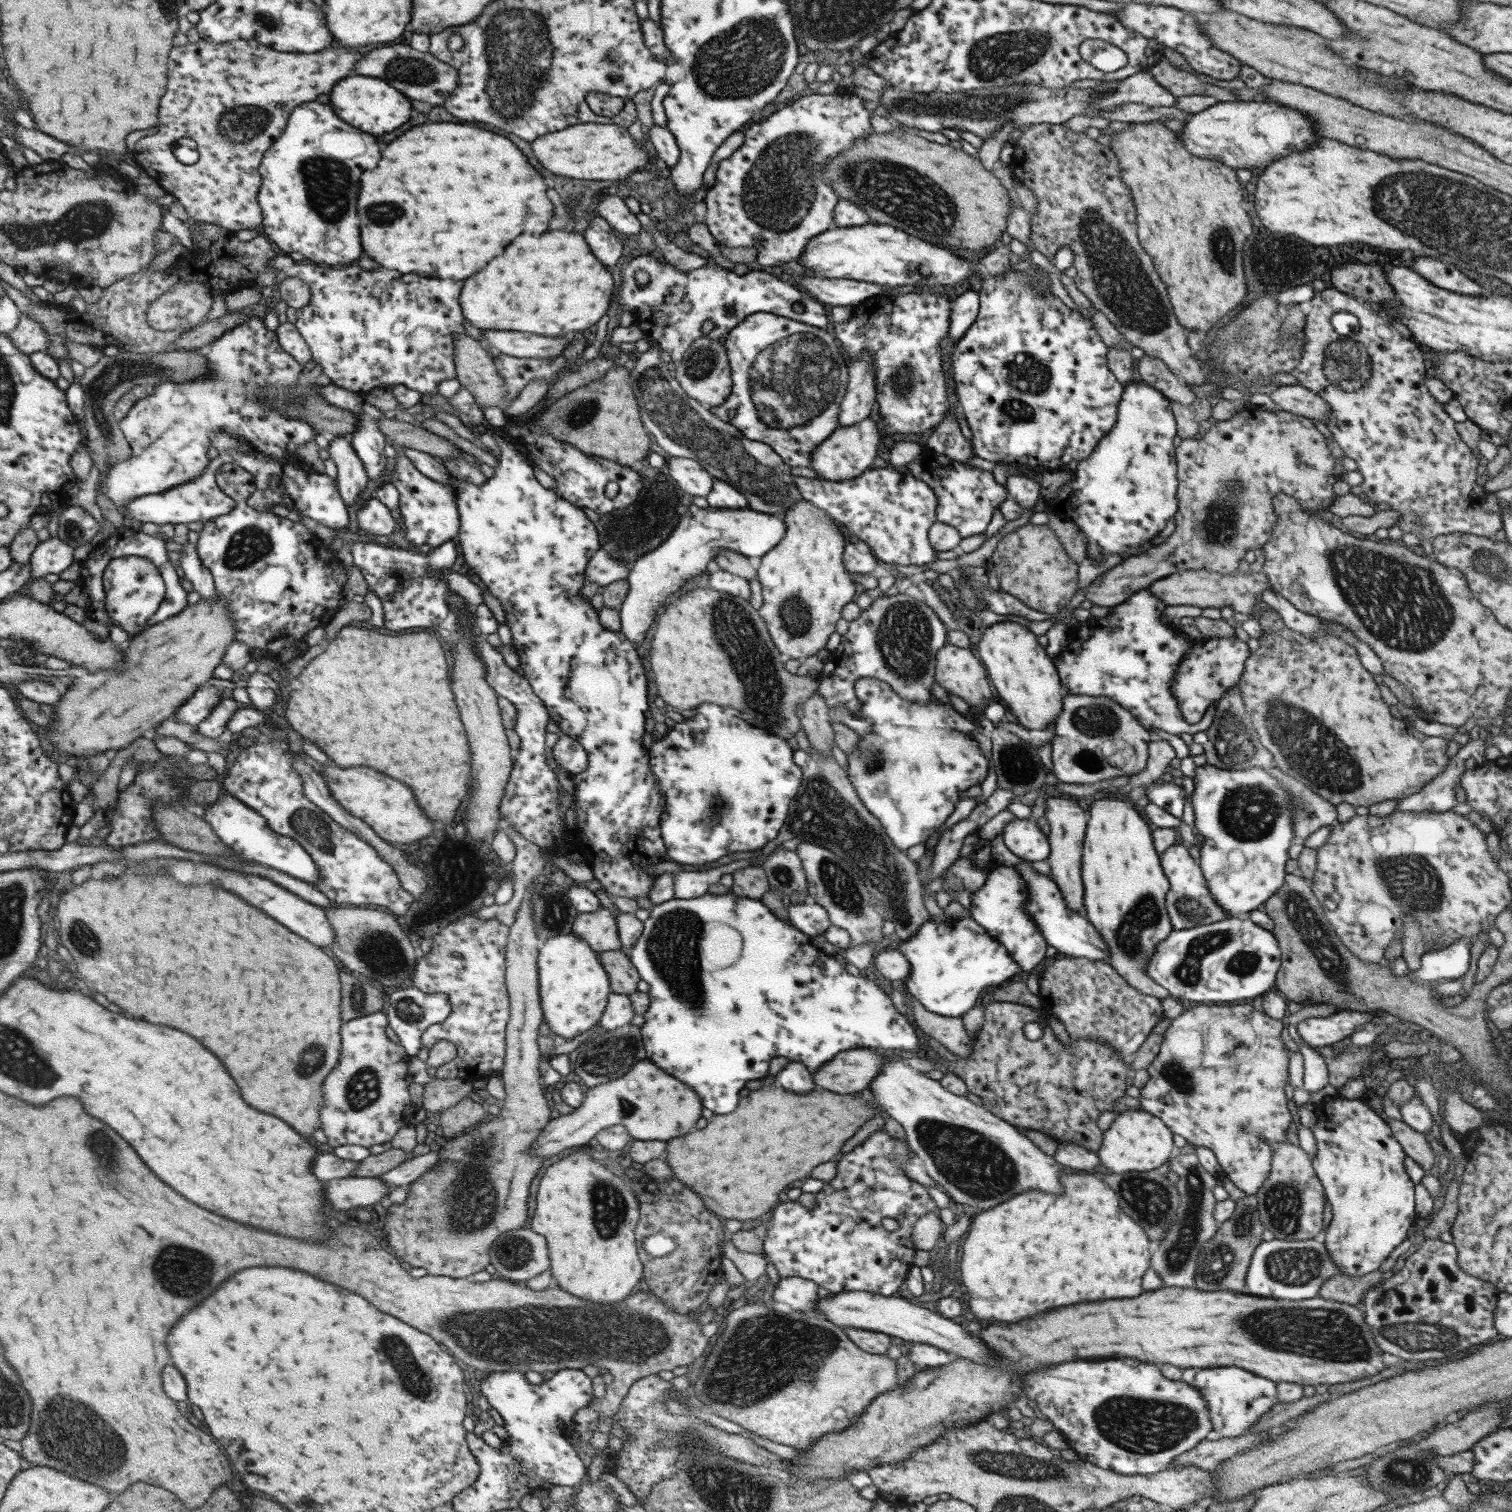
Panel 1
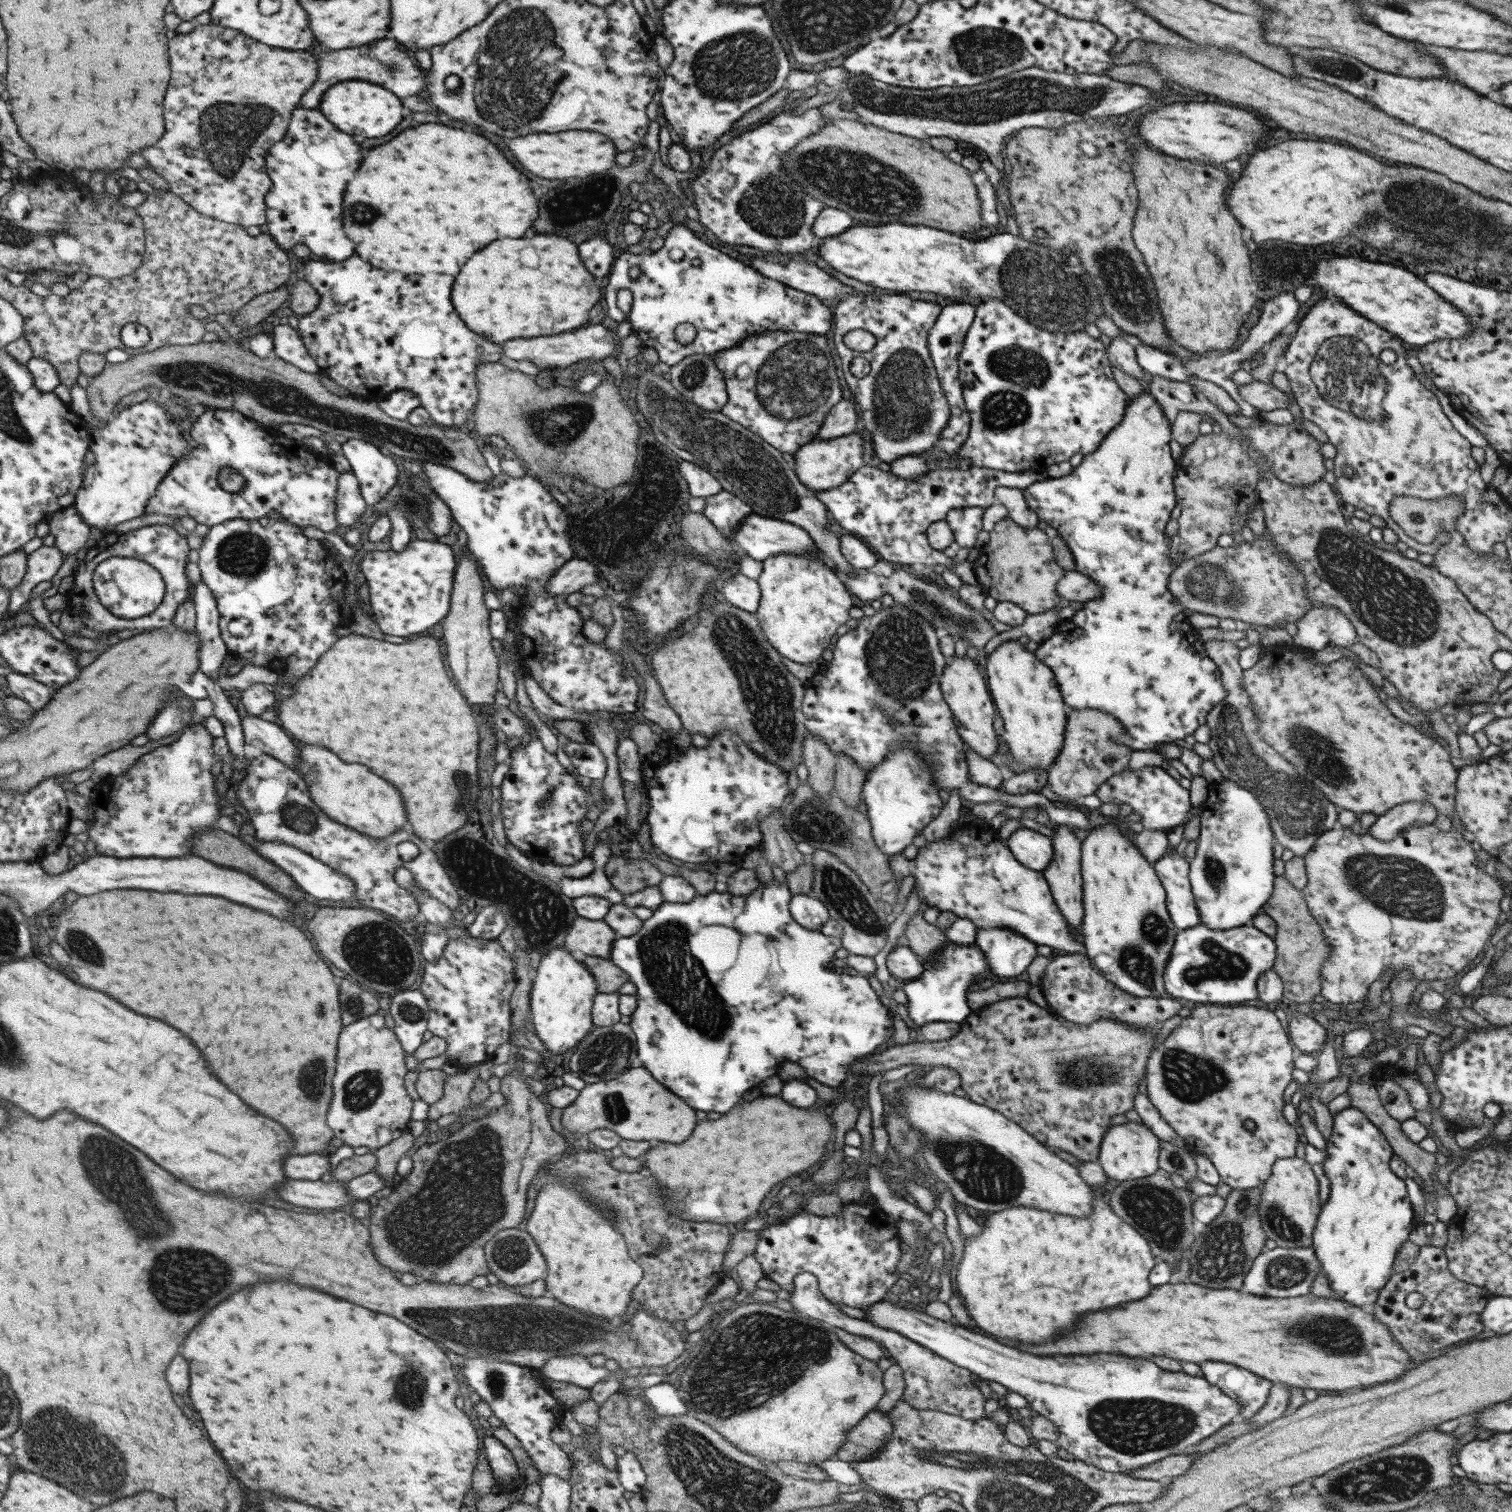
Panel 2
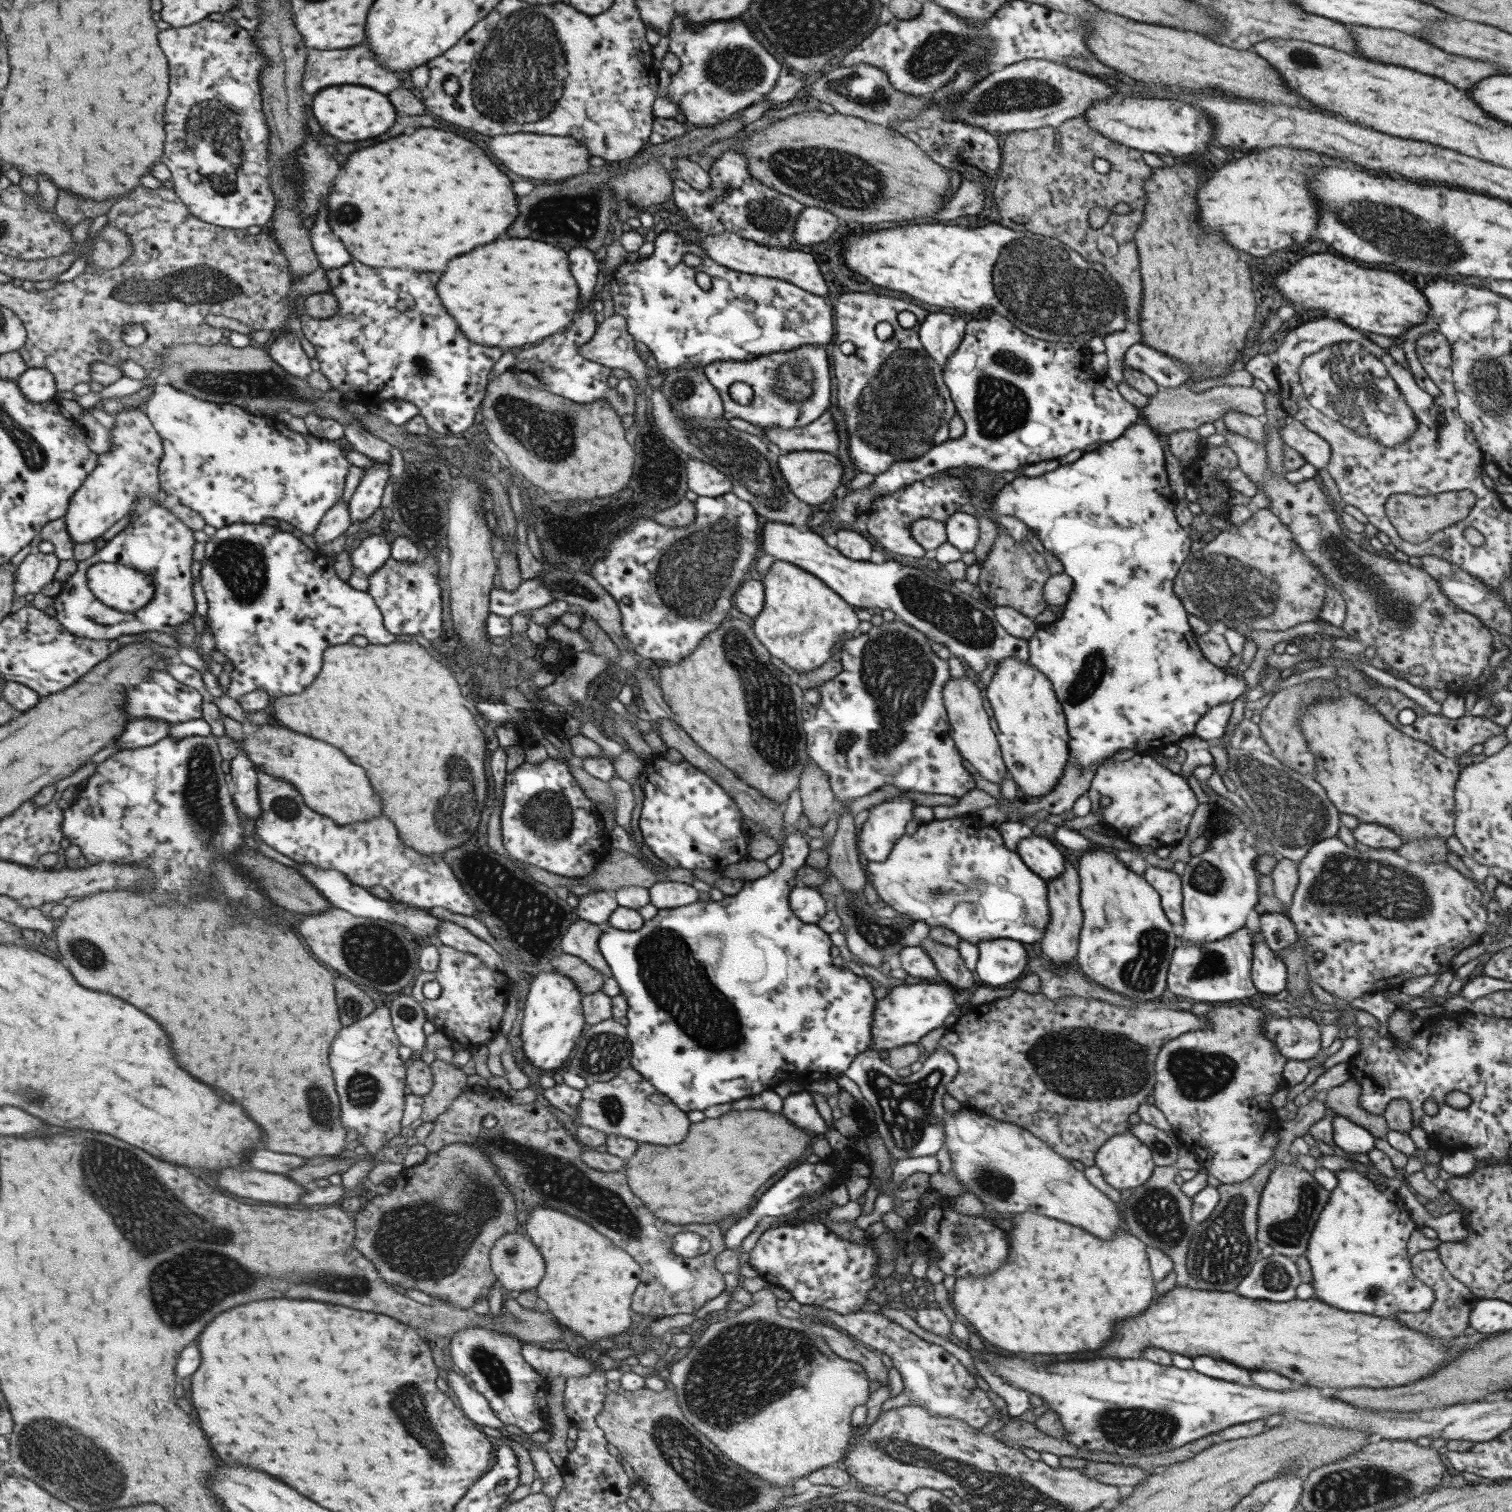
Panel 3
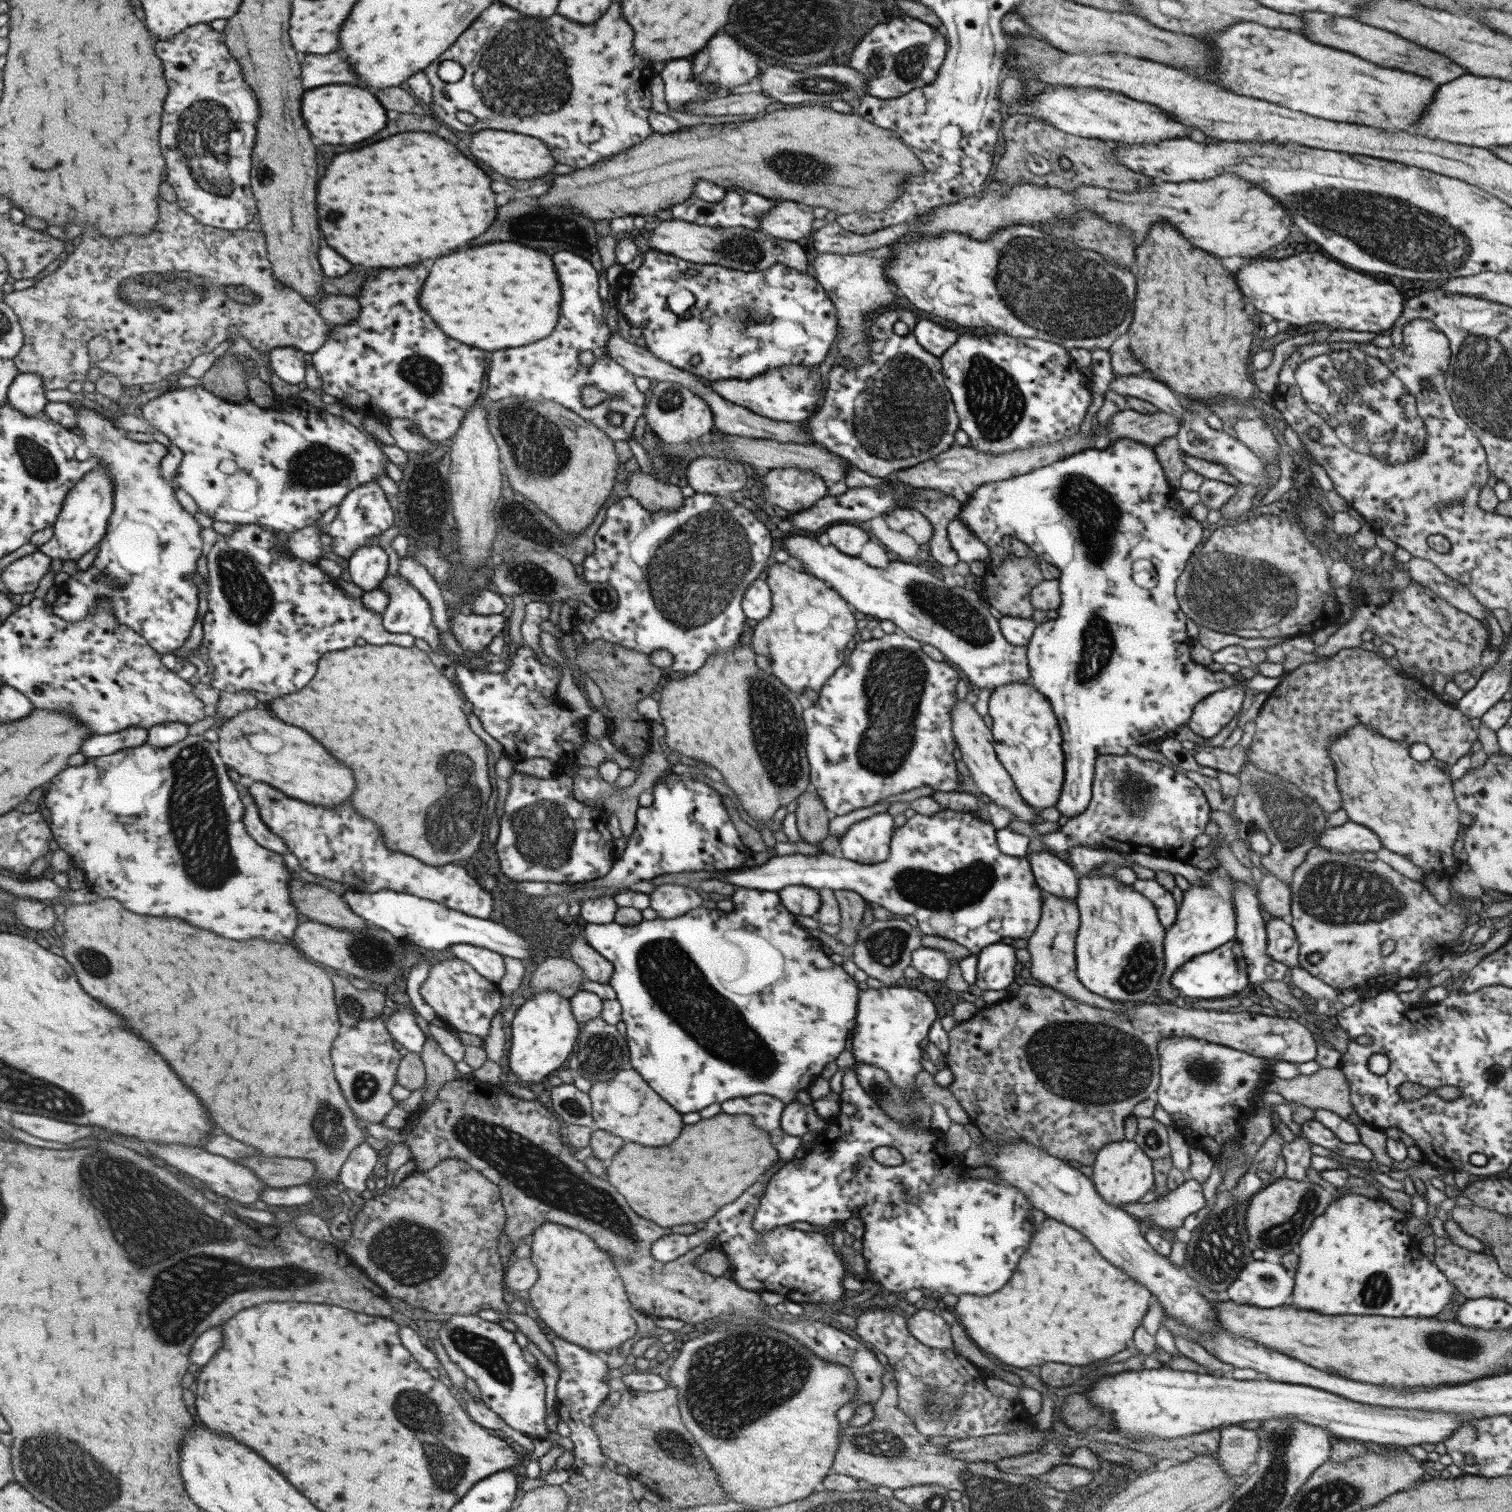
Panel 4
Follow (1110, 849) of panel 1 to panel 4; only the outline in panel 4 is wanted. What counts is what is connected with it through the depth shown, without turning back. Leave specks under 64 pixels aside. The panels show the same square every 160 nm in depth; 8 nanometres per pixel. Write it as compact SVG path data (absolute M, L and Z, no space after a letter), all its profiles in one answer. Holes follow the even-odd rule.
M1091 872L1080 876L1074 898L1078 908L1079 926L1074 940L1074 959L1077 980L1097 996L1130 1005L1145 1002L1159 984L1164 969L1164 931L1154 904L1131 885L1123 884L1113 876Z

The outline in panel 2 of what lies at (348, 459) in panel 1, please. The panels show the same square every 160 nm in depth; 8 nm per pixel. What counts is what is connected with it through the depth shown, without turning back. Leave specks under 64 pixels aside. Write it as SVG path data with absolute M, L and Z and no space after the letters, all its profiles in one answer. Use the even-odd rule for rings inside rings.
M351 471L339 473L338 496L335 499L336 521L344 526L344 530L359 525L365 506L366 502L360 495L358 478Z

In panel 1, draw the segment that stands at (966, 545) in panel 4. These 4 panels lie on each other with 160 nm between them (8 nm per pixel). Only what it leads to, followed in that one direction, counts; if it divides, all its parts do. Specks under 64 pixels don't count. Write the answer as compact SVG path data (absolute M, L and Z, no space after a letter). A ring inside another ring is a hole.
M927 445L921 446L918 458L908 464L893 467L887 461L882 465L925 481L936 498L935 520L955 528L961 539L983 533L991 520L993 510L999 508L1007 496L1006 487L996 483L990 472L968 467L963 462L937 454Z

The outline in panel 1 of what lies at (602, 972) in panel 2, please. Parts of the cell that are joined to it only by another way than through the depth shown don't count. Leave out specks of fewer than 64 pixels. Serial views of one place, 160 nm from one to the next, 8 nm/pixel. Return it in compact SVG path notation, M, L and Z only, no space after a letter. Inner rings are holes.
M621 948L600 952L598 959L609 977L611 993L628 995L637 990L640 976Z

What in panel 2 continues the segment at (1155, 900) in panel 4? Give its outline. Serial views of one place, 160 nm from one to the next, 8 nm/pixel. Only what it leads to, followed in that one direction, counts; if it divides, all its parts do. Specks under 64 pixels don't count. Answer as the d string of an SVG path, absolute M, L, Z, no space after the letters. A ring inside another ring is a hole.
M1173 849L1151 864L1165 891L1165 906L1177 930L1191 928L1200 922L1190 889L1188 860Z

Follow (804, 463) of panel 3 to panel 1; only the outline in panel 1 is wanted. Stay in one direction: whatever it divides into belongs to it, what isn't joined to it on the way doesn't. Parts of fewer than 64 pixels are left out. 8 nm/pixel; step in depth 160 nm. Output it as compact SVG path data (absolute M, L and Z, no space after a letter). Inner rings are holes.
M867 417L846 427L837 427L825 440L822 440L810 454L810 468L823 480L841 482L855 478L878 463L875 450L881 440L879 424Z

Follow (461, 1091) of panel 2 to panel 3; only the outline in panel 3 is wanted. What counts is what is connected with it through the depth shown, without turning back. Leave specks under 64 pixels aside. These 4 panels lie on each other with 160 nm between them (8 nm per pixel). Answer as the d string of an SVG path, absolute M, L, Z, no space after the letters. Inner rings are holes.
M441 1060L431 1062L431 1091L422 1098L422 1112L419 1119L425 1122L433 1122L446 1108L459 1097L465 1089L467 1076L462 1070L451 1064L445 1064Z

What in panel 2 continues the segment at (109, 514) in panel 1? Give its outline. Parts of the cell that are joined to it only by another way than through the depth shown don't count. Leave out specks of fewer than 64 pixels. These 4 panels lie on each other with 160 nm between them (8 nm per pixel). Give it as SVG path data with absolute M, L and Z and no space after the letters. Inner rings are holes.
M231 340L225 343L217 341L204 342L187 346L167 345L157 350L140 355L132 355L130 359L120 363L107 363L103 374L89 378L86 387L91 403L92 413L102 422L110 422L116 415L120 400L136 390L148 389L149 386L165 390L168 394L188 403L200 403L211 408L235 409L245 416L257 420L268 427L280 424L294 423L313 426L321 432L330 435L339 434L345 439L364 440L374 444L378 448L386 448L390 455L413 459L421 463L430 462L455 469L463 473L469 480L484 482L491 480L493 474L489 471L485 461L477 448L479 439L467 429L444 427L441 425L412 425L406 420L400 421L387 416L377 405L376 401L363 401L352 397L339 397L327 391L319 383L318 375L303 372L293 364L276 356L275 358L263 358L254 352L249 352L246 346L234 344Z

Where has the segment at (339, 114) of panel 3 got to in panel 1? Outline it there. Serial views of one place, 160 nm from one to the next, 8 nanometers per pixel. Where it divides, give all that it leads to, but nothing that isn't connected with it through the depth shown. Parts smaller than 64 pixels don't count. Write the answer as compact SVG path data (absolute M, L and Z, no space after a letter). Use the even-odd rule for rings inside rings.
M349 76L343 80L343 84L339 84L339 88L335 88L335 92L327 95L331 98L327 106L331 104L331 108L335 108L335 116L343 116L339 120L347 120L347 124L355 124L355 128L367 134L371 132L373 136L399 128L399 124L407 122L411 114L409 100L403 94L399 94L387 82L371 76Z

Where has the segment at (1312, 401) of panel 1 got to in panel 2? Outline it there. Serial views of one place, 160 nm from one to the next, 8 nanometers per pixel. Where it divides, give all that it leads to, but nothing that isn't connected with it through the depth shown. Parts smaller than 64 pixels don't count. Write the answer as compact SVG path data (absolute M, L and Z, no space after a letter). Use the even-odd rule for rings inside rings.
M1252 381L1238 386L1240 397L1256 408L1258 412L1287 408L1291 399L1273 385L1267 385L1260 381Z

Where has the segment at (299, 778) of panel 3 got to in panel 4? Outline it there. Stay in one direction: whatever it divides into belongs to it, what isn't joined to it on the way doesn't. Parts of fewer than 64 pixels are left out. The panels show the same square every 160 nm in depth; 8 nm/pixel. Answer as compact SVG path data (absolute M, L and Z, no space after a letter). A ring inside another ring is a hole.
M258 707L243 711L227 720L217 733L219 752L229 768L235 768L239 775L248 776L253 781L274 785L307 804L325 808L338 806L355 790L355 780L347 766L327 754L307 732L281 722L269 710Z

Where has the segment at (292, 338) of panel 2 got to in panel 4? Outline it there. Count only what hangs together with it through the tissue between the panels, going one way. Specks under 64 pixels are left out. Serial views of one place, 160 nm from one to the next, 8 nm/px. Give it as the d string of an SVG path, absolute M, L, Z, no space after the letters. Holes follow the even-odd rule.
M279 347L269 352L269 366L283 381L299 384L304 381L306 364L303 361L304 352L295 347Z

